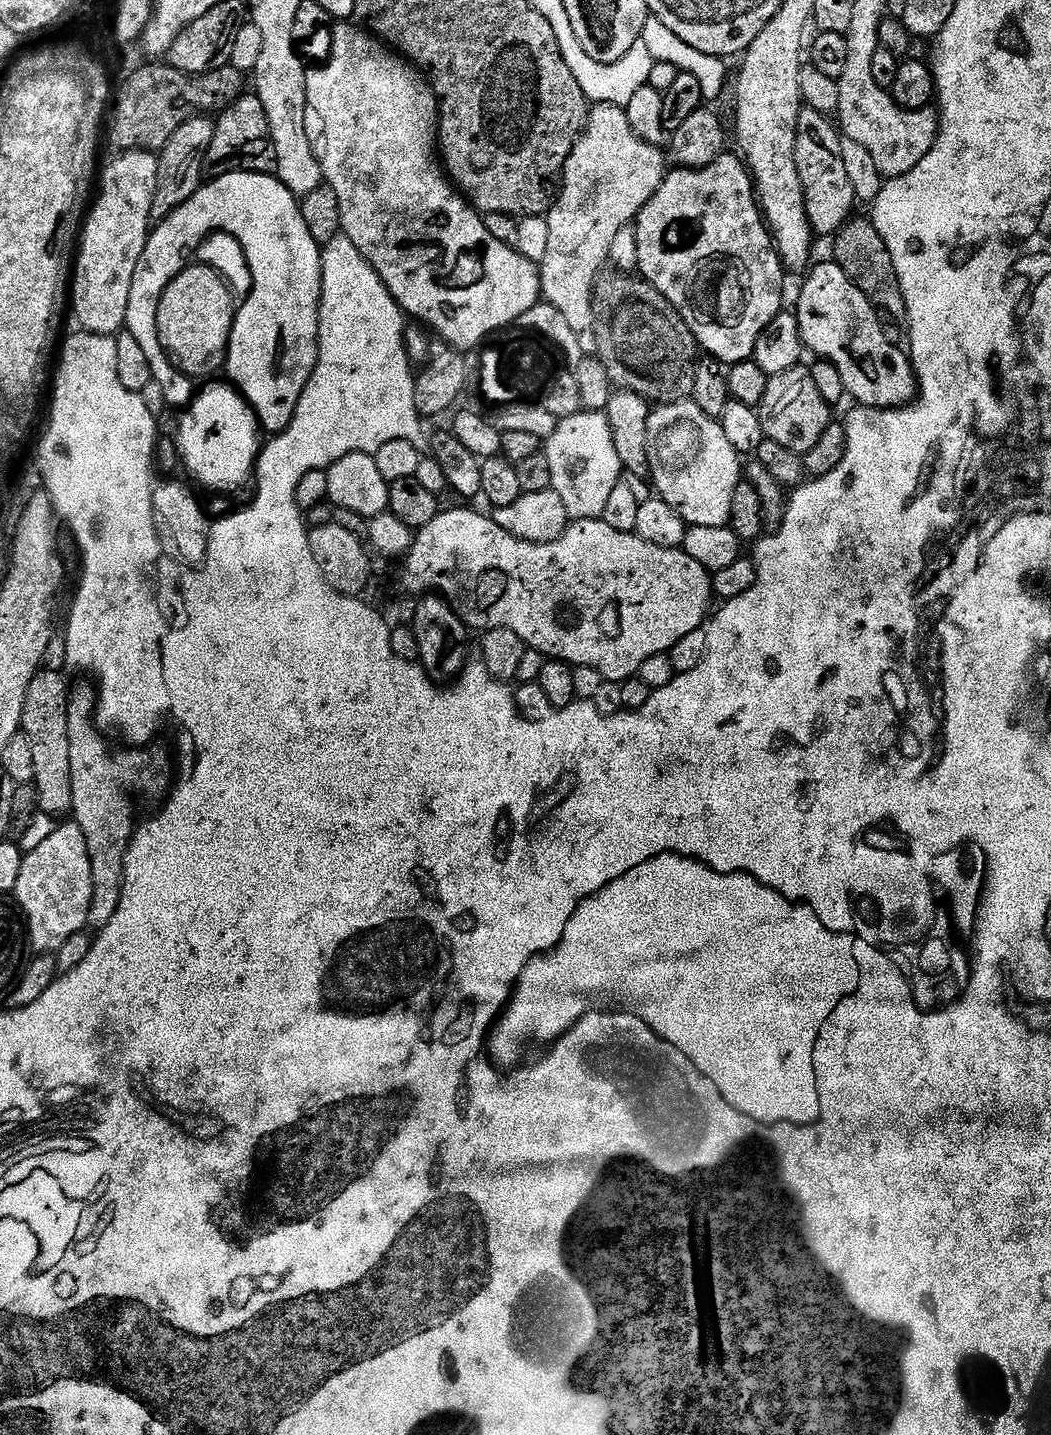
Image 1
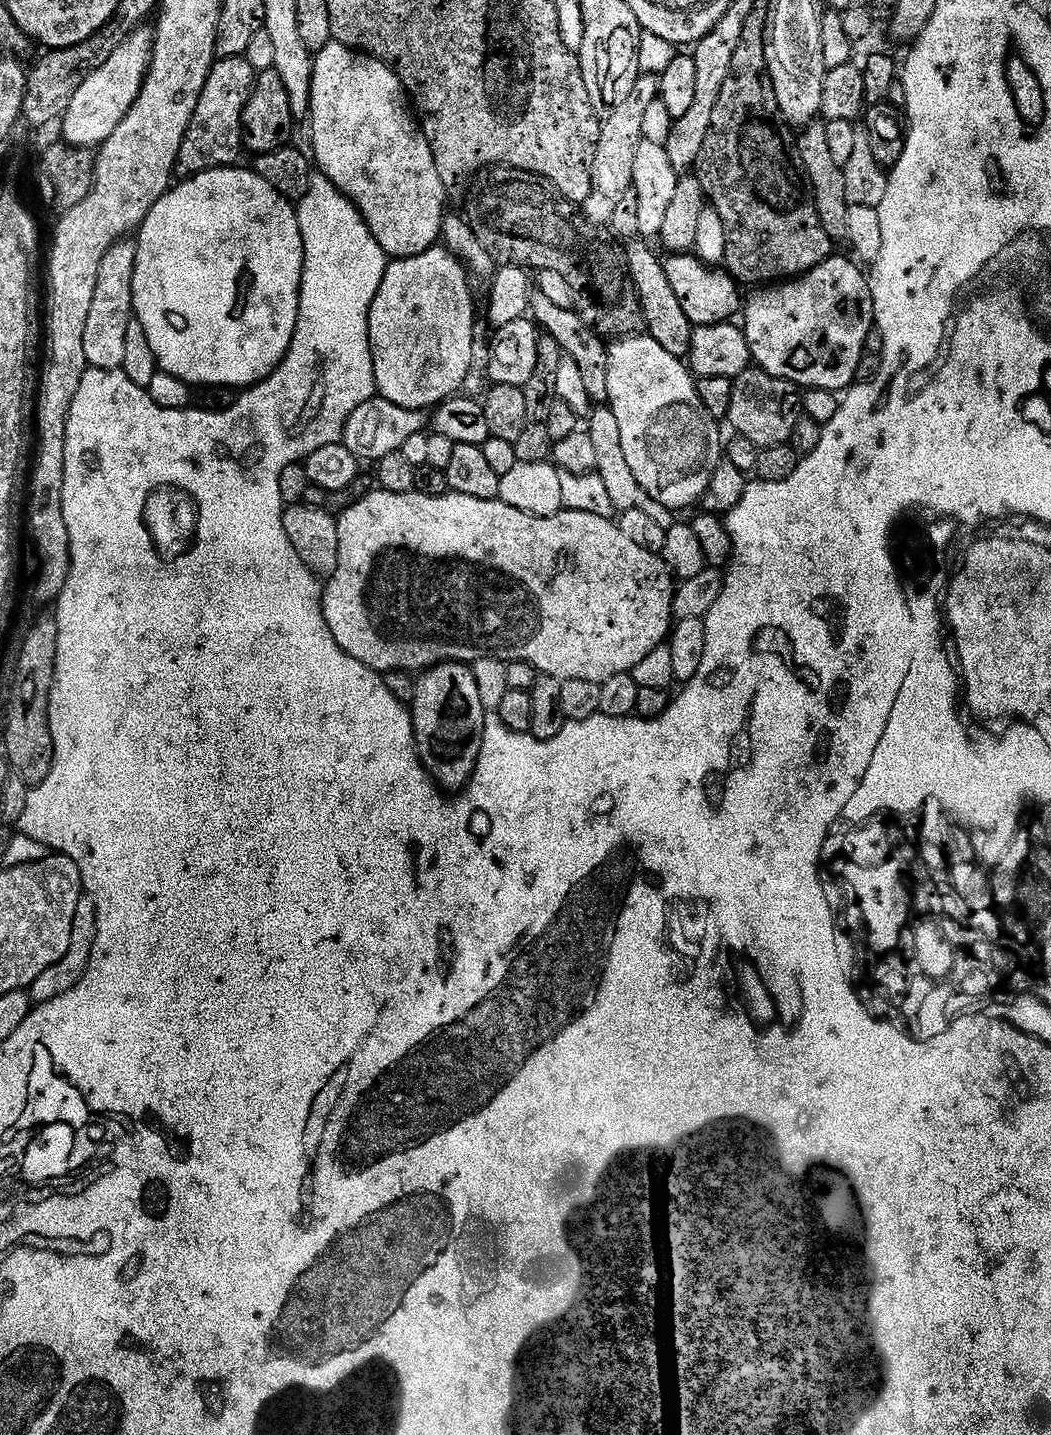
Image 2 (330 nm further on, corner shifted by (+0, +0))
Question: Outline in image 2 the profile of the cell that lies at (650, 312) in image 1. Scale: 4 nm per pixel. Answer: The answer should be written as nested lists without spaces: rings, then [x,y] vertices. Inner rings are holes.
[[[489,167],[483,174],[475,177],[472,186],[472,193],[468,196],[466,219],[478,242],[482,242],[482,246],[497,265],[516,265],[527,269],[528,264],[540,264],[539,266],[555,268],[558,274],[562,274],[562,278],[566,278],[566,282],[570,282],[570,290],[574,290],[574,310],[582,318],[582,322],[586,322],[586,326],[590,326],[590,330],[600,336],[623,338],[645,331],[640,299],[628,273],[625,253],[618,246],[620,244],[603,227],[592,224],[583,211],[572,212],[573,205],[551,180],[522,169]]]

